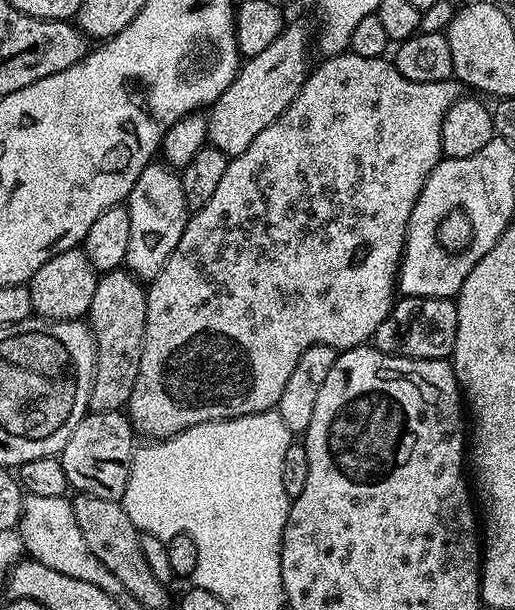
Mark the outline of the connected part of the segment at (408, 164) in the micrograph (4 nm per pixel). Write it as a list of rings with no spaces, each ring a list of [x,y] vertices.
[[[350,50],[340,53],[339,56],[321,59],[319,62],[321,64],[317,68],[315,65],[309,71],[307,78],[304,80],[302,90],[296,95],[294,102],[290,102],[290,106],[286,106],[286,110],[281,116],[274,122],[270,122],[270,126],[266,126],[266,130],[262,130],[262,134],[258,134],[258,138],[254,138],[254,142],[250,142],[250,146],[246,146],[246,150],[242,150],[242,154],[229,159],[226,166],[226,174],[222,174],[222,179],[218,181],[218,187],[214,189],[210,202],[206,202],[206,206],[195,209],[189,215],[186,230],[182,230],[182,238],[178,238],[178,246],[174,246],[174,254],[170,254],[166,266],[162,266],[162,274],[155,276],[147,285],[148,309],[146,310],[142,362],[138,366],[138,378],[134,382],[134,390],[130,394],[126,405],[126,415],[132,421],[133,429],[139,435],[141,432],[144,438],[151,438],[153,441],[167,440],[169,436],[176,436],[182,430],[186,430],[190,426],[198,426],[202,422],[229,420],[239,416],[273,411],[276,403],[282,398],[282,390],[286,387],[287,380],[290,379],[290,373],[294,370],[294,366],[298,366],[298,358],[302,358],[302,354],[307,348],[315,344],[325,344],[337,350],[347,350],[367,345],[375,337],[378,326],[382,326],[382,322],[386,319],[388,313],[392,311],[394,297],[398,292],[400,260],[404,257],[404,239],[408,233],[410,214],[414,210],[414,202],[418,202],[418,194],[422,194],[422,186],[426,182],[426,178],[434,170],[434,166],[439,164],[442,159],[442,120],[448,107],[461,95],[462,88],[455,79],[443,80],[442,82],[410,82],[410,78],[402,78],[402,74],[391,59],[362,58]]]

